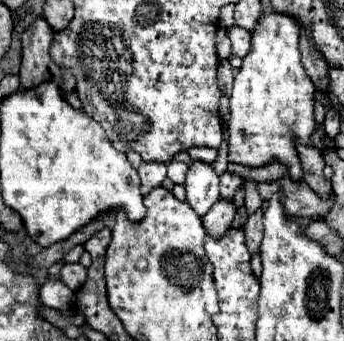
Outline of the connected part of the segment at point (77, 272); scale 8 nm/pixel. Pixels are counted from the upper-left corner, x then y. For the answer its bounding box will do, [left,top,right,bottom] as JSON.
[61,263,87,291]

